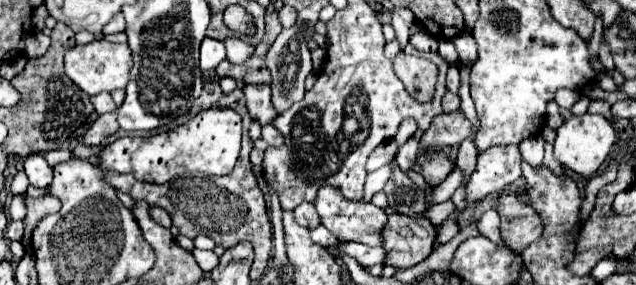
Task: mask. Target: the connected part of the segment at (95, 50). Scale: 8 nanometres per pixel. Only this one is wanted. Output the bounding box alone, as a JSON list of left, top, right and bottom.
[65,40,133,96]

